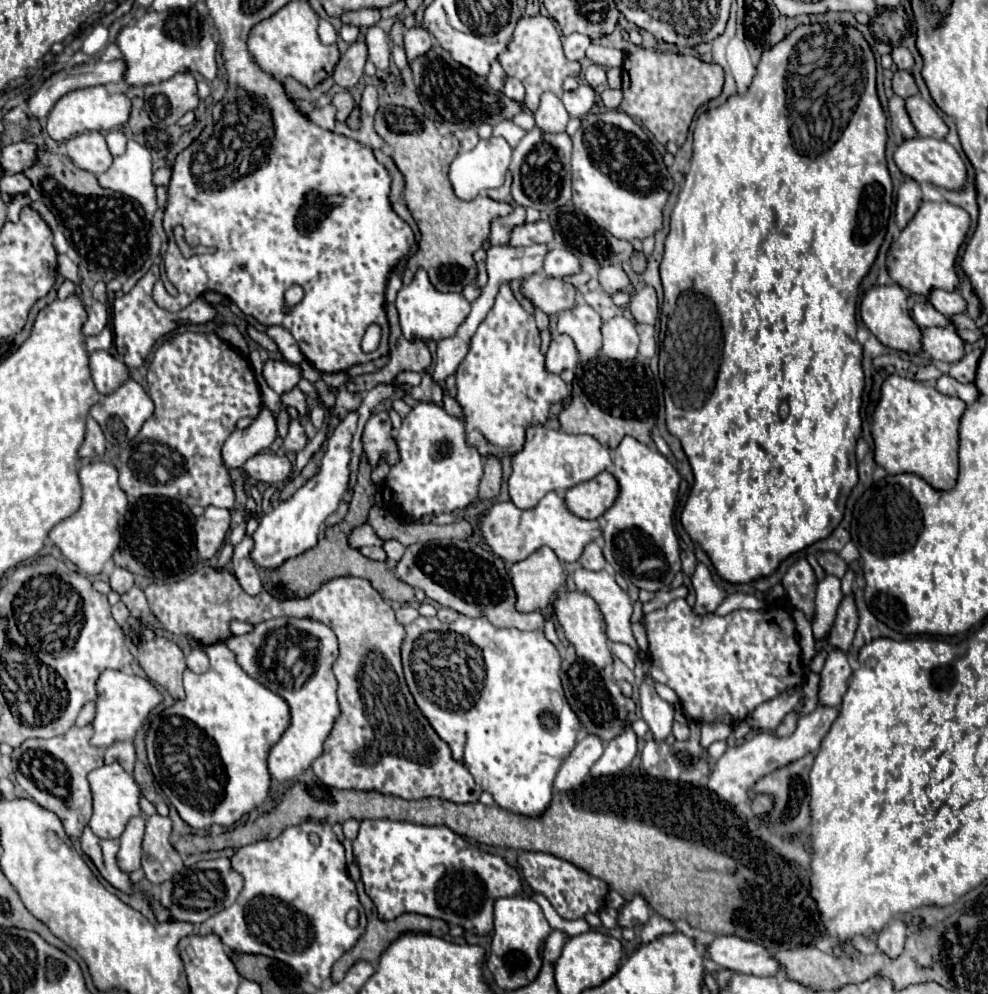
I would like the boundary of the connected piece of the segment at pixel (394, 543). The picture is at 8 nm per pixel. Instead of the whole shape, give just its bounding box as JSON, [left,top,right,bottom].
[384,540,404,560]

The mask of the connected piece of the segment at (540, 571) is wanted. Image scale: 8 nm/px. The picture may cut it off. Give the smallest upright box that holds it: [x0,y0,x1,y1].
[510,546,566,612]

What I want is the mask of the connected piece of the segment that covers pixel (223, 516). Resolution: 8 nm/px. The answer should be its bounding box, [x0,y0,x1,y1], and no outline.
[196,506,230,560]

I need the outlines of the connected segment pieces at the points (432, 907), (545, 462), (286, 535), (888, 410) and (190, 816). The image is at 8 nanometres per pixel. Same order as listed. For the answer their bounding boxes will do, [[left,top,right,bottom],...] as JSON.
[[352,820,524,936],[508,426,612,510],[250,412,356,568],[872,374,966,490],[146,644,290,830]]

